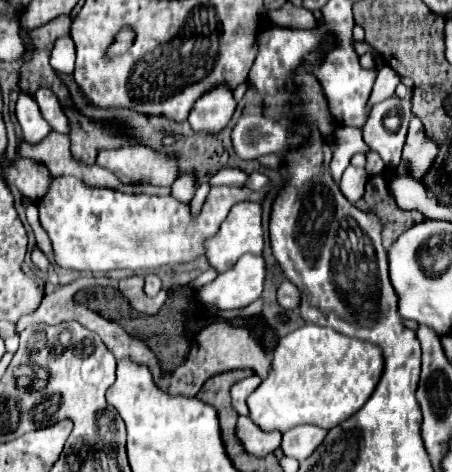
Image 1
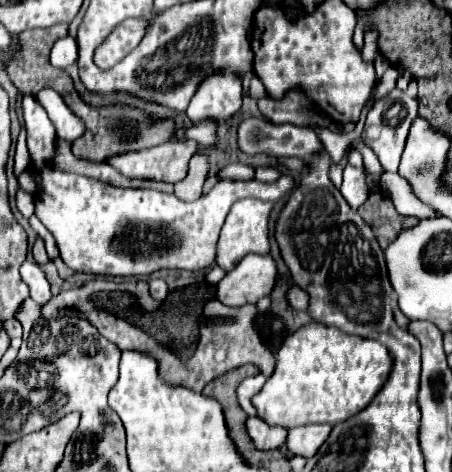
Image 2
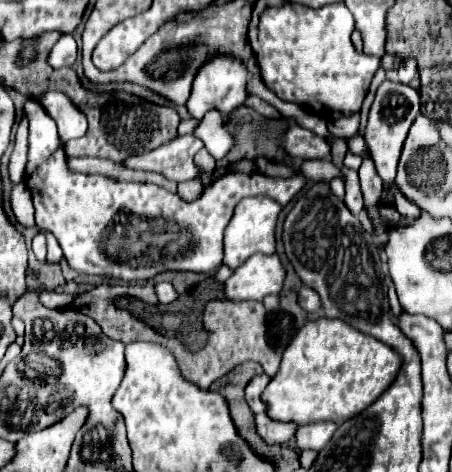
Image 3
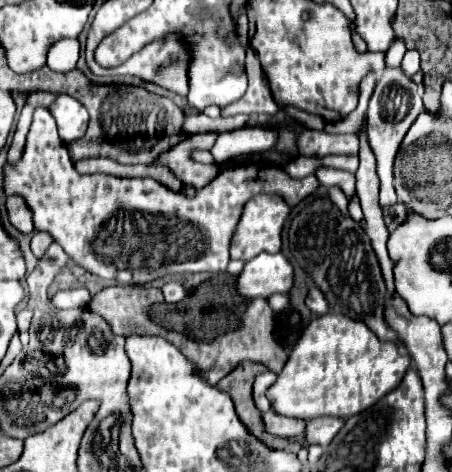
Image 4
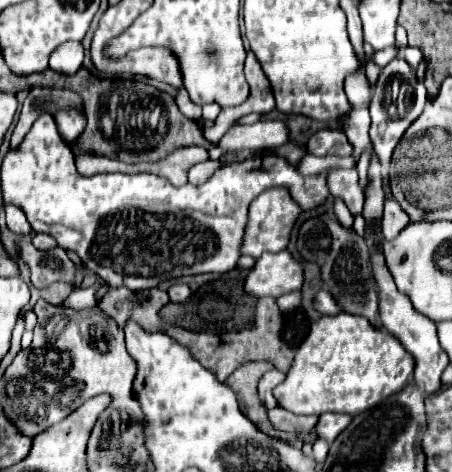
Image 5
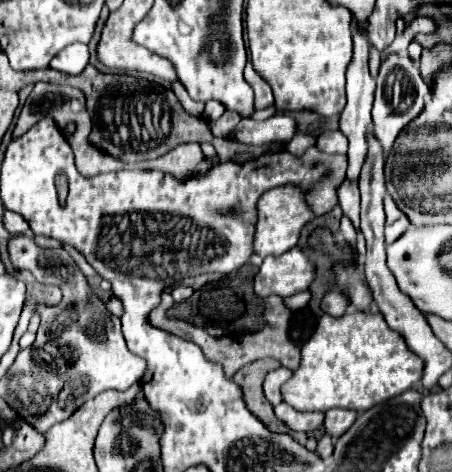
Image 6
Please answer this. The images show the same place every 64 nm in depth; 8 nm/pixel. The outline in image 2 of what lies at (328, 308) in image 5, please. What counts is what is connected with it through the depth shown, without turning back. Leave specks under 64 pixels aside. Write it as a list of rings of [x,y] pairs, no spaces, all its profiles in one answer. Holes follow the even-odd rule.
[[[290,286],[290,288],[286,290],[286,300],[288,300],[288,304],[290,304],[294,310],[306,310],[306,306],[308,306],[308,296],[306,296],[306,292],[304,292],[302,288],[298,288],[298,286]]]

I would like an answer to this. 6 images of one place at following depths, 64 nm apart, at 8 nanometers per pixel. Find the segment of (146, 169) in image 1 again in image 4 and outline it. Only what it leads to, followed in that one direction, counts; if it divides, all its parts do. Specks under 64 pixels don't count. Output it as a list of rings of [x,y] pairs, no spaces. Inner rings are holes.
[[[210,132],[194,134],[194,136],[178,142],[178,144],[174,144],[166,152],[162,152],[152,164],[154,166],[166,166],[184,184],[204,188],[206,184],[210,184],[216,178],[218,166],[216,164],[208,166],[208,164],[194,162],[192,152],[210,150],[212,144],[214,144],[214,134],[210,134]]]

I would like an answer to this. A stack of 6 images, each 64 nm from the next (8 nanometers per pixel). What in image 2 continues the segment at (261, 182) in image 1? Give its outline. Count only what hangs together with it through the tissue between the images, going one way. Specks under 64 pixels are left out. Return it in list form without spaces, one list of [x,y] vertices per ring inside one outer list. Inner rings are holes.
[[[259,167],[255,170],[254,178],[258,182],[272,183],[280,178],[278,170],[272,167]]]

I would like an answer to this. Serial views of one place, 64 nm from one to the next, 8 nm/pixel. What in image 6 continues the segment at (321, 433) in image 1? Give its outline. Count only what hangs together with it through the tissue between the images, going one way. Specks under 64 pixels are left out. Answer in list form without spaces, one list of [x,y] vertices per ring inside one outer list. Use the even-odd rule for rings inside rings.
[[[340,408],[328,410],[326,418],[324,418],[324,432],[332,440],[336,440],[354,424],[354,420],[356,420],[356,412],[348,412],[348,410],[340,410]]]

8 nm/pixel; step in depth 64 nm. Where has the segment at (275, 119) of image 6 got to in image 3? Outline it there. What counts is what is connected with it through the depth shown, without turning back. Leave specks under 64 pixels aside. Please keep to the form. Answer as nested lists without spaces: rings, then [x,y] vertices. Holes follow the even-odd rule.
[[[208,112],[202,122],[198,124],[198,128],[194,130],[194,136],[198,136],[204,142],[204,148],[216,158],[224,158],[226,152],[232,148],[232,134],[220,126],[220,118],[214,120],[214,114]]]

